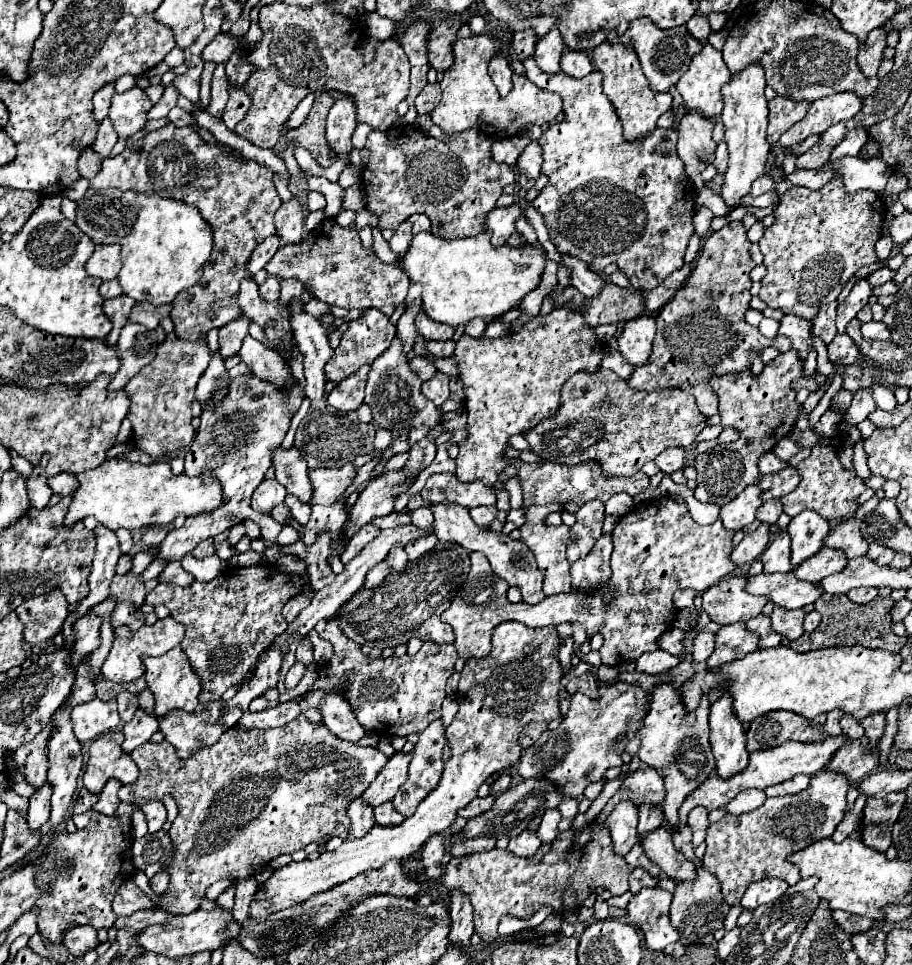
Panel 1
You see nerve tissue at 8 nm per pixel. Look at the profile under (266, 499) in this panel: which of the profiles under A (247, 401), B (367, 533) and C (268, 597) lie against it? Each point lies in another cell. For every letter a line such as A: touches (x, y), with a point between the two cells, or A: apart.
A: touches (252, 504)
B: apart
C: apart

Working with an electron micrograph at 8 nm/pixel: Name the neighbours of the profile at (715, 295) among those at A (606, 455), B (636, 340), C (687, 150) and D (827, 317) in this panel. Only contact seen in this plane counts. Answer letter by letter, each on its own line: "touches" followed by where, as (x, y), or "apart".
A: touches (669, 388)
B: touches (652, 343)
C: apart
D: apart

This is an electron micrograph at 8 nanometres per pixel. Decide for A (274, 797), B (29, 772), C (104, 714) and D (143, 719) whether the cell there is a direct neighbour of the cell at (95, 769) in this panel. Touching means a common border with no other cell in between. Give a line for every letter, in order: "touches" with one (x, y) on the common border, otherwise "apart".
A: touches (138, 770)
B: apart
C: touches (103, 734)
D: touches (122, 743)

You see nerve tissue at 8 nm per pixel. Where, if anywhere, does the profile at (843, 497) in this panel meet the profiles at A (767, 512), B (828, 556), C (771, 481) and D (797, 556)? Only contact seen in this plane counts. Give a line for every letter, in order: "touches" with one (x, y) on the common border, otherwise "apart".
A: touches (781, 505)
B: apart
C: touches (795, 486)
D: touches (816, 512)

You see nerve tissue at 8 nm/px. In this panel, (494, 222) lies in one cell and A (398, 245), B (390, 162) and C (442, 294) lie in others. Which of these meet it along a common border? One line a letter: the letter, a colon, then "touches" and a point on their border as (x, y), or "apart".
A: apart
B: touches (486, 217)
C: touches (491, 240)

